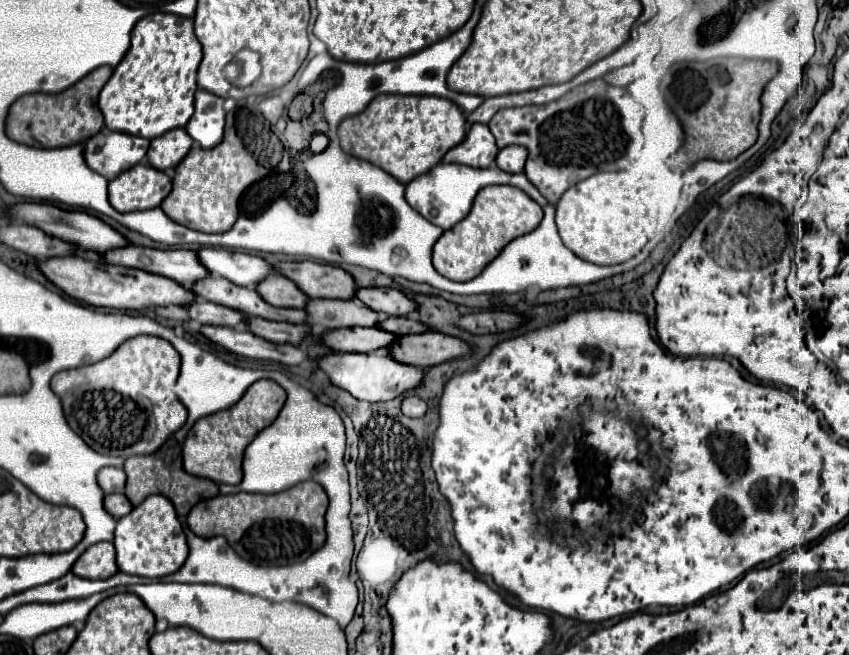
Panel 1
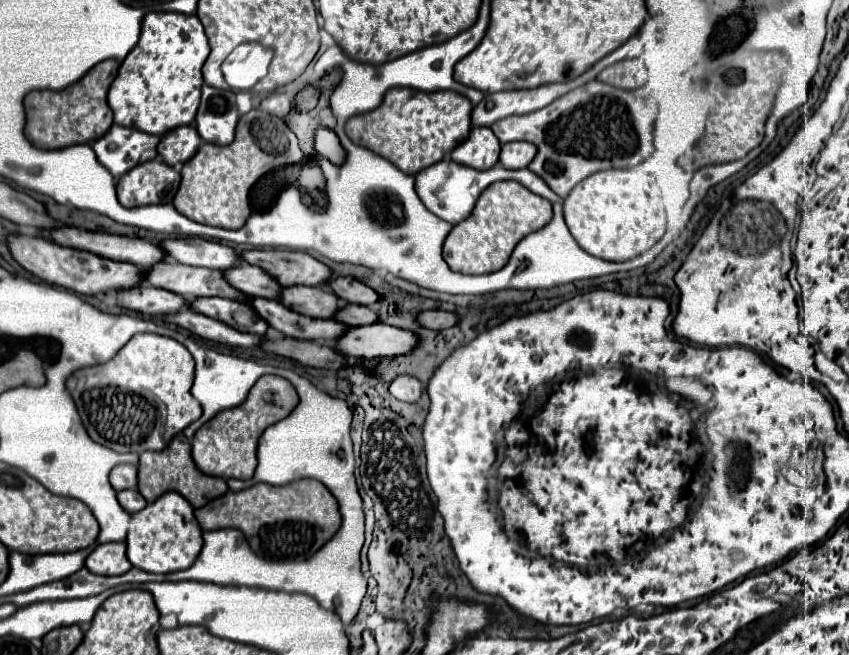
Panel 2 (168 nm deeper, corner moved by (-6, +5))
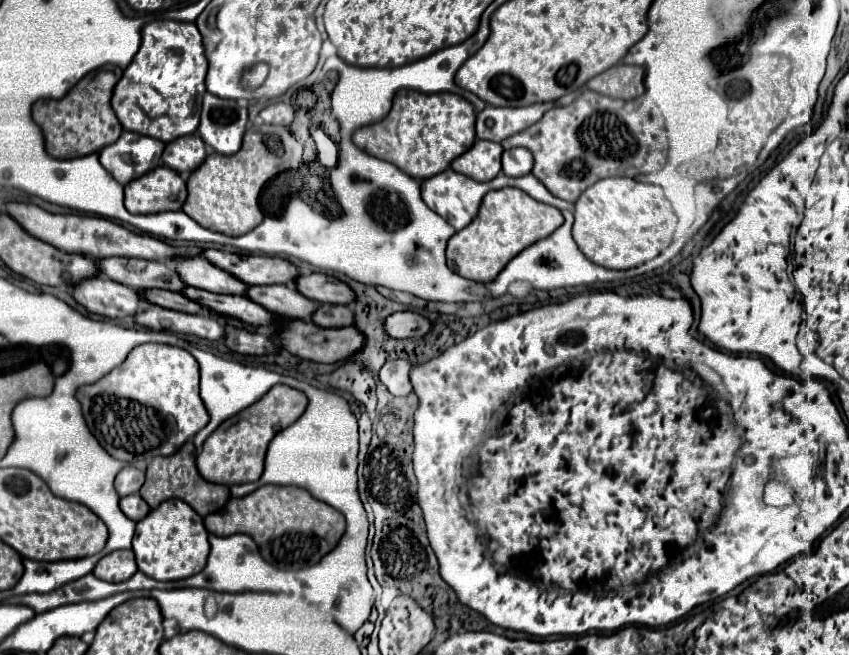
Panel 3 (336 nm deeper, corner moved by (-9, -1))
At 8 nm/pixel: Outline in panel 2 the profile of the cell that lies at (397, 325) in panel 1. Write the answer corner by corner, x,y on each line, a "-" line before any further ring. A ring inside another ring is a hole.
345,304
341,312
337,312
335,320
347,324
347,326
365,326
365,324
377,324
377,312
373,312
367,306
355,306
355,304

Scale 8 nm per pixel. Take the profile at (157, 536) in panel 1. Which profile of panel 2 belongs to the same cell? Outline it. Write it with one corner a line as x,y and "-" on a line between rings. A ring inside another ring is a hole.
165,492
155,502
147,504
143,510
131,514
125,542
127,542
129,562
139,570
157,572
157,574
189,568
203,546
201,528
193,516
193,508
177,492

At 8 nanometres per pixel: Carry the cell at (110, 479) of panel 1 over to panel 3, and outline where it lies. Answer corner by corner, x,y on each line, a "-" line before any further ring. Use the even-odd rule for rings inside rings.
126,466
124,470
118,472
116,476
116,492
120,496
128,496
128,494
136,494
144,484
144,472
140,472
134,466

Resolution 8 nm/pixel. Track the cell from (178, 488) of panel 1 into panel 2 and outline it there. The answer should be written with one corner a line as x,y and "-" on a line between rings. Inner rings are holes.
177,434
165,450
143,452
139,456
139,492
147,502
157,500
163,492
177,492
185,500
189,500
189,504
193,508
201,508
209,500
223,496
227,492
227,482
223,478
215,478
215,476
207,476
207,474
199,472
191,460
187,438
183,434

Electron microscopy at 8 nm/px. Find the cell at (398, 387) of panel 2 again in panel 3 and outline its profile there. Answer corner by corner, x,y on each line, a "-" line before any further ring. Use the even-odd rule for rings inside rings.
390,360
378,370
380,382
390,390
394,396
406,396
412,392
412,384
408,378
408,360

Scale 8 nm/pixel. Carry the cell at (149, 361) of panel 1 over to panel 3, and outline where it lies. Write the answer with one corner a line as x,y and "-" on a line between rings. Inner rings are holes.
140,344
128,354
126,362
110,374
94,384
78,388
76,398
90,432
110,456
124,462
150,462
154,456
174,454
190,436
198,434
208,424
208,412
198,394
198,380
198,362
186,350
168,344

